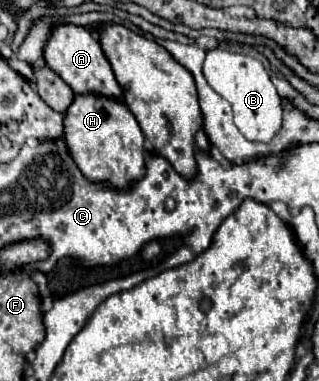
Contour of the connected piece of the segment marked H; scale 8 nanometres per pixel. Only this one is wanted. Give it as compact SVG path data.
M76 95L64 115L64 139L74 163L92 183L108 183L116 189L130 189L146 173L144 133L130 109L114 99Z

